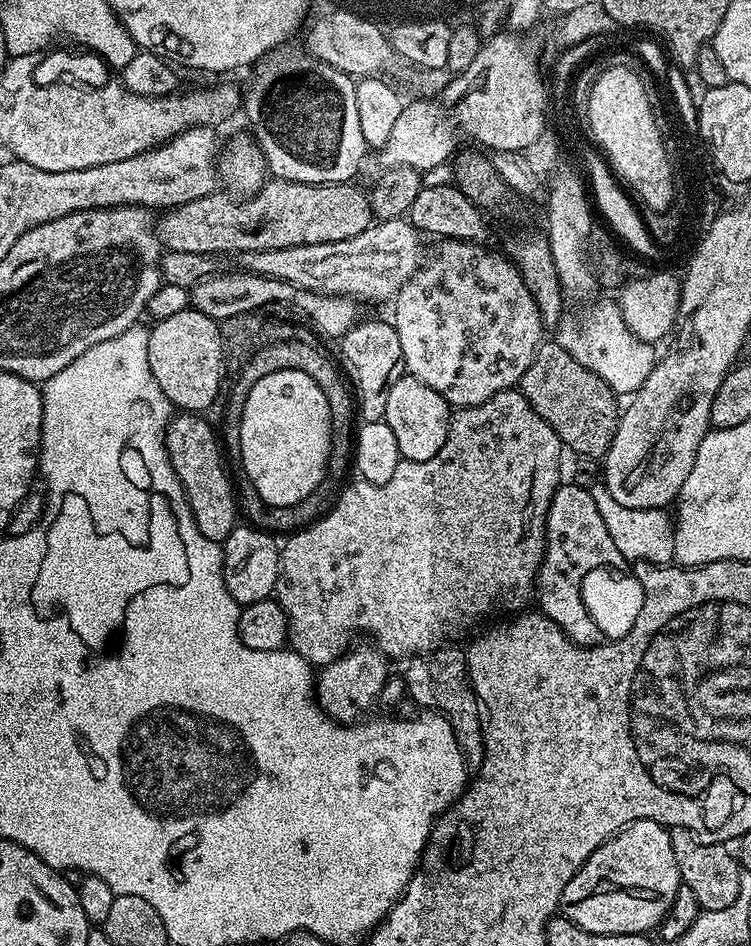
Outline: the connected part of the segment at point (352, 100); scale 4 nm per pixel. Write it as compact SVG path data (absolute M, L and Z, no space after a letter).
M280 50L275 54L264 56L255 65L254 71L257 72L256 81L243 93L243 115L248 115L248 120L252 123L250 132L255 136L257 143L260 145L261 151L265 156L267 171L271 173L275 179L289 180L295 184L347 184L355 181L357 178L356 171L360 168L360 163L364 160L364 152L366 153L366 145L362 138L362 126L358 122L358 102L356 101L356 80L352 76L344 73L342 70L335 69L334 66L328 65L326 62L320 61L316 57L309 56L306 51L284 52L288 50Z

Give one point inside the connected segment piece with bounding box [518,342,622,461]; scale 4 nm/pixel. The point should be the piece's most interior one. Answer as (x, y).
(583, 410)

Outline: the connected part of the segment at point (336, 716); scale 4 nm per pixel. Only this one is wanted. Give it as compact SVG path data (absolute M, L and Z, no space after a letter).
M371 643L358 644L349 647L334 662L323 665L314 680L317 704L324 709L325 716L332 717L337 724L357 723L365 715L363 712L379 698L380 692L382 696L390 679L389 661L384 653Z

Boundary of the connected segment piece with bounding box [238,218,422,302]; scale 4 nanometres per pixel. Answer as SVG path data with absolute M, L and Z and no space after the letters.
M407 219L382 220L362 230L362 234L354 234L354 238L346 238L342 242L242 252L239 253L238 260L239 267L245 271L285 280L296 288L320 292L324 296L351 296L357 302L391 301L420 268L420 239L421 233Z

